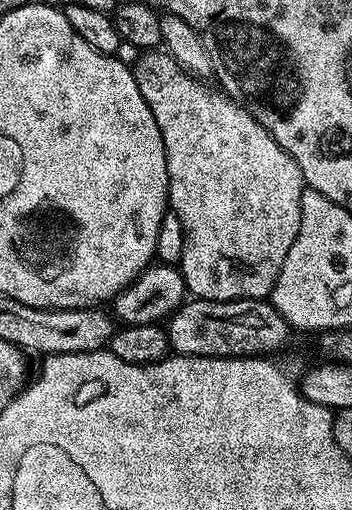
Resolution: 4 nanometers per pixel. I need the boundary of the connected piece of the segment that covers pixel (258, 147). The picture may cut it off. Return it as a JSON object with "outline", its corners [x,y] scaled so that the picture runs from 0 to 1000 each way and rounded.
{"outline":[[[420,102],[384,124],[381,143],[392,157],[392,176],[426,204],[426,220],[438,220],[438,235],[449,235],[449,251],[460,259],[460,275],[472,290],[472,329],[477,331],[477,402],[486,418],[506,424],[506,431],[523,449],[523,484],[506,516],[511,539],[523,543],[531,575],[548,586],[582,584],[599,592],[651,592],[679,584],[759,586],[778,563],[790,541],[801,533],[801,518],[813,510],[813,494],[824,494],[824,478],[847,463],[852,445],[852,410],[858,408],[858,376],[869,371],[869,359],[847,322],[835,322],[815,298],[733,243],[733,235],[705,218],[702,208],[685,204],[668,190],[645,182],[599,184],[580,171],[571,155],[520,137],[514,129],[474,102]]]}

